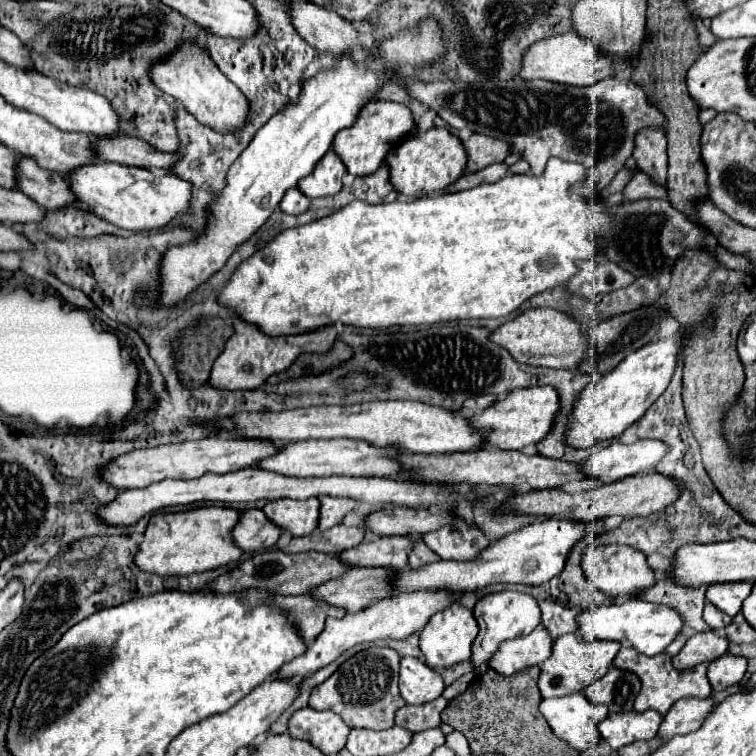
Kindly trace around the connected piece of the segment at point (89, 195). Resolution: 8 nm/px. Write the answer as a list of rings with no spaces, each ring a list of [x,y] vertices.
[[[91,162],[91,166],[71,170],[67,180],[75,200],[89,206],[89,212],[117,228],[133,232],[163,228],[177,214],[183,214],[191,200],[191,184],[173,174],[153,174],[145,168],[129,168],[113,162]]]

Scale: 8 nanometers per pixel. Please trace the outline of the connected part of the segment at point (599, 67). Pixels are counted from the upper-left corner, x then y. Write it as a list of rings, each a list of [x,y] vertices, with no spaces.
[[[567,32],[531,44],[523,54],[519,76],[523,80],[541,78],[541,80],[569,84],[569,86],[591,86],[593,82],[607,78],[611,72],[613,72],[611,58],[607,58],[605,54],[593,54],[593,44],[589,40],[583,40],[577,34]]]

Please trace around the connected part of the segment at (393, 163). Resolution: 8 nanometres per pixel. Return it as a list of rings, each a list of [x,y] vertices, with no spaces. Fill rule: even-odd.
[[[429,128],[427,132],[419,132],[407,136],[399,146],[387,152],[385,158],[389,166],[389,178],[393,188],[403,196],[425,196],[439,192],[453,184],[459,176],[463,176],[467,154],[459,138],[455,138],[447,128]]]

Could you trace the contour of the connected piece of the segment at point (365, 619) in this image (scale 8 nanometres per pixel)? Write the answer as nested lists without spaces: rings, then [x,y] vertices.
[[[421,590],[421,592],[409,592],[409,594],[395,596],[395,598],[385,598],[385,600],[373,602],[369,608],[365,608],[357,614],[347,614],[341,620],[329,618],[327,626],[319,634],[319,638],[309,642],[307,650],[299,658],[281,666],[281,670],[277,672],[277,678],[283,678],[283,680],[307,678],[309,674],[313,674],[319,668],[337,660],[341,656],[341,652],[349,650],[349,648],[353,648],[355,644],[361,644],[361,642],[375,642],[375,640],[381,640],[381,638],[405,640],[413,632],[423,630],[423,626],[429,622],[429,618],[433,614],[441,612],[445,606],[449,606],[451,602],[457,602],[459,598],[461,598],[461,594],[451,594],[451,592],[441,592],[441,590],[439,592],[423,592]]]

